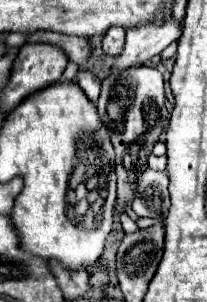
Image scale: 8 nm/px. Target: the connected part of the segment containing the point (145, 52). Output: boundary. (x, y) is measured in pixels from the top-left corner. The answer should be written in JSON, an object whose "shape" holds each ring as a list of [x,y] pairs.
{"shape":[[[168,16],[164,24],[140,24],[140,28],[124,28],[126,46],[116,58],[118,64],[112,66],[108,74],[118,74],[130,66],[146,64],[150,58],[158,56],[168,44],[176,42],[182,34],[182,24],[174,16]]]}

